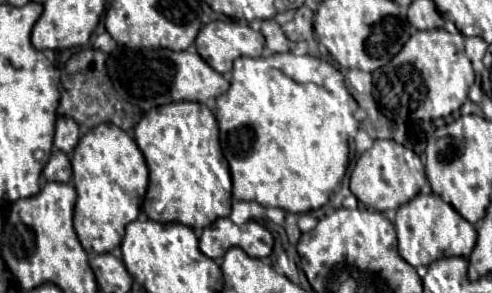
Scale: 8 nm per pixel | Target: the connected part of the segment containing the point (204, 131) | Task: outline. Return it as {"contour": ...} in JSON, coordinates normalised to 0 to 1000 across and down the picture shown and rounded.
{"contour":[[[350,348],[309,369],[272,437],[272,471],[305,580],[305,635],[289,703],[305,751],[419,778],[431,751],[467,730],[472,608],[451,532],[443,416],[419,355]]]}

